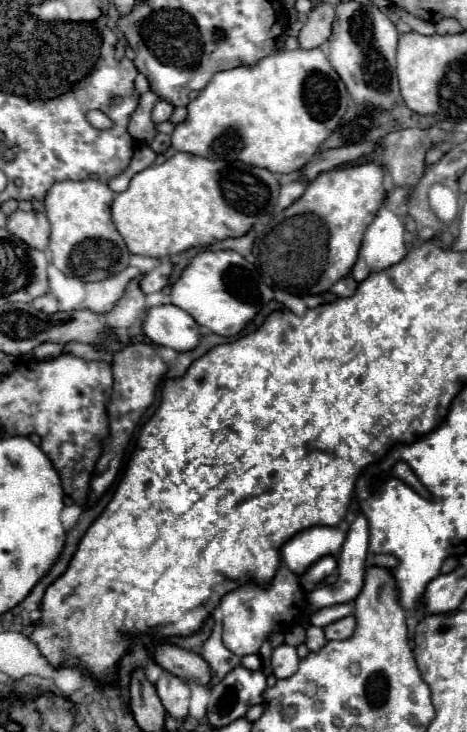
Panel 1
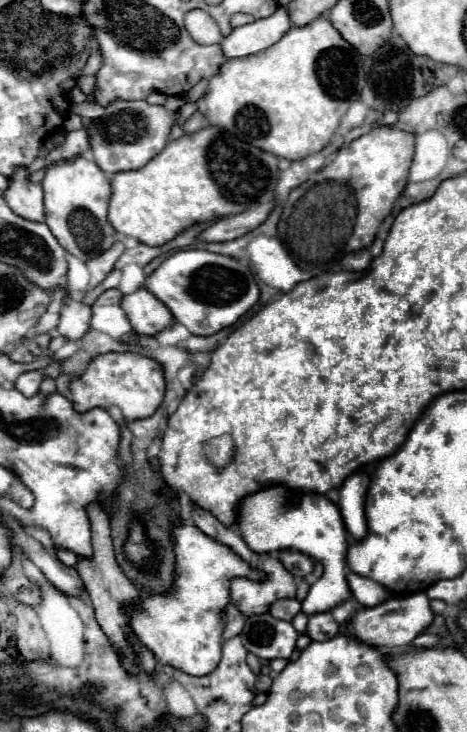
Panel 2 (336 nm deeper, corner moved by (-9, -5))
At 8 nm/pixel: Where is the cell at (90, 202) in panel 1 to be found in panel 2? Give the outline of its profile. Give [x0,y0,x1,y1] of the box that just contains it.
[42,156,118,260]

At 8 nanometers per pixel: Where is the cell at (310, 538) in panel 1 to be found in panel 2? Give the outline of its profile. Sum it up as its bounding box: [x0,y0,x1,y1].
[238,486,352,616]

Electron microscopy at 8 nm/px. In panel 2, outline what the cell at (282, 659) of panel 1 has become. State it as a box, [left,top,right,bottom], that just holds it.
[240,614,298,660]

